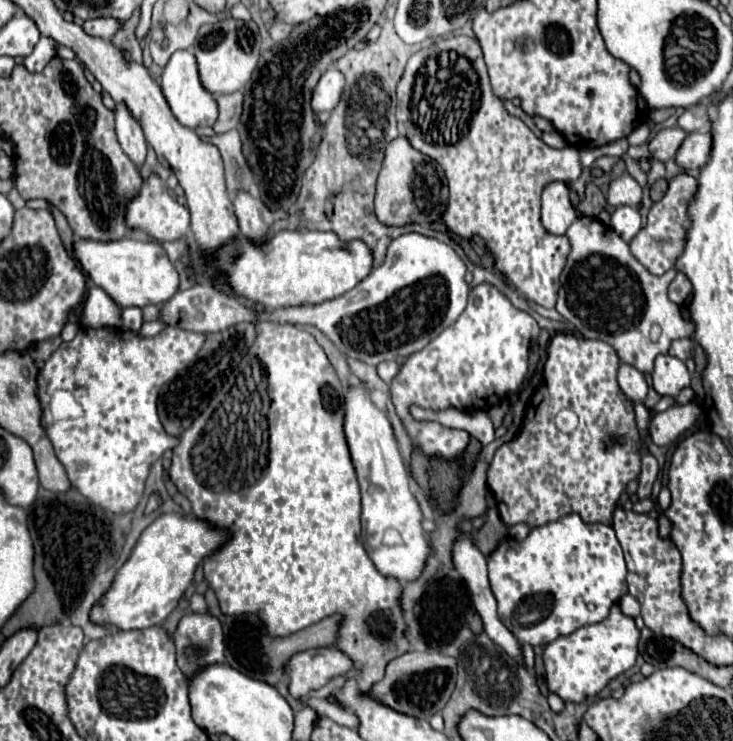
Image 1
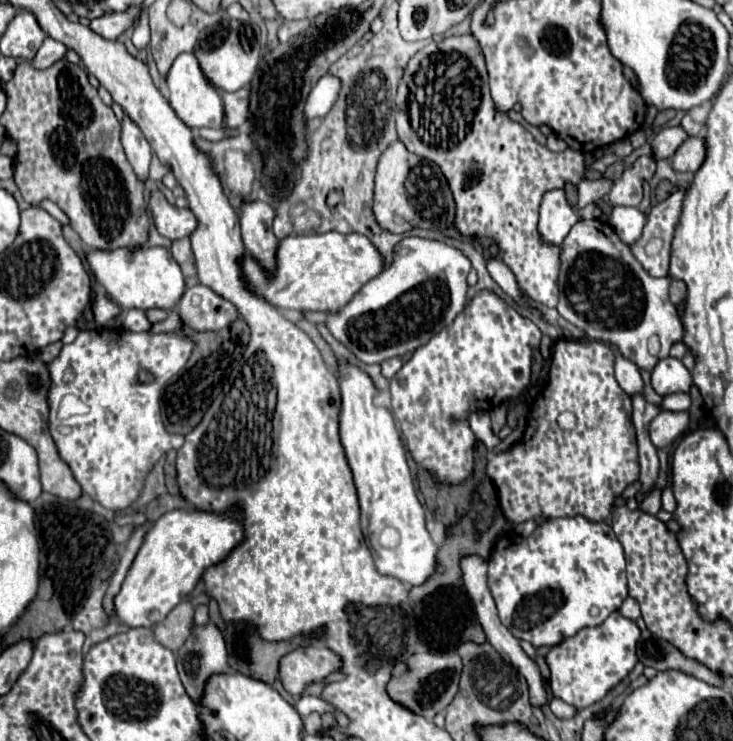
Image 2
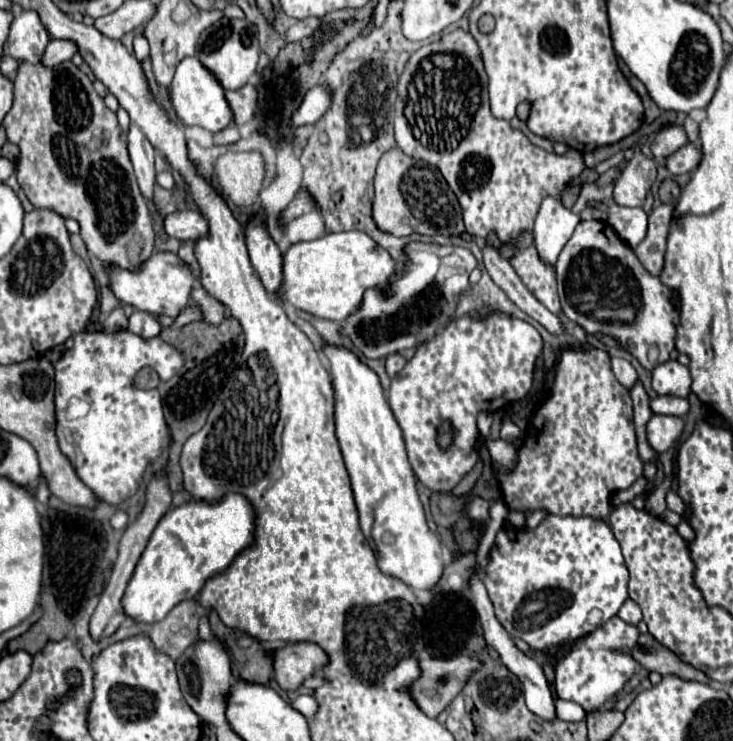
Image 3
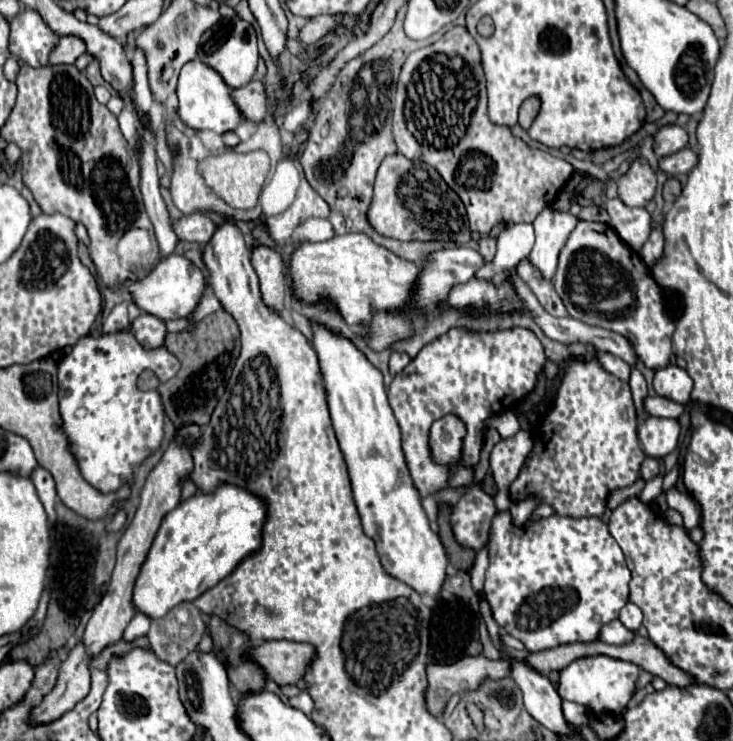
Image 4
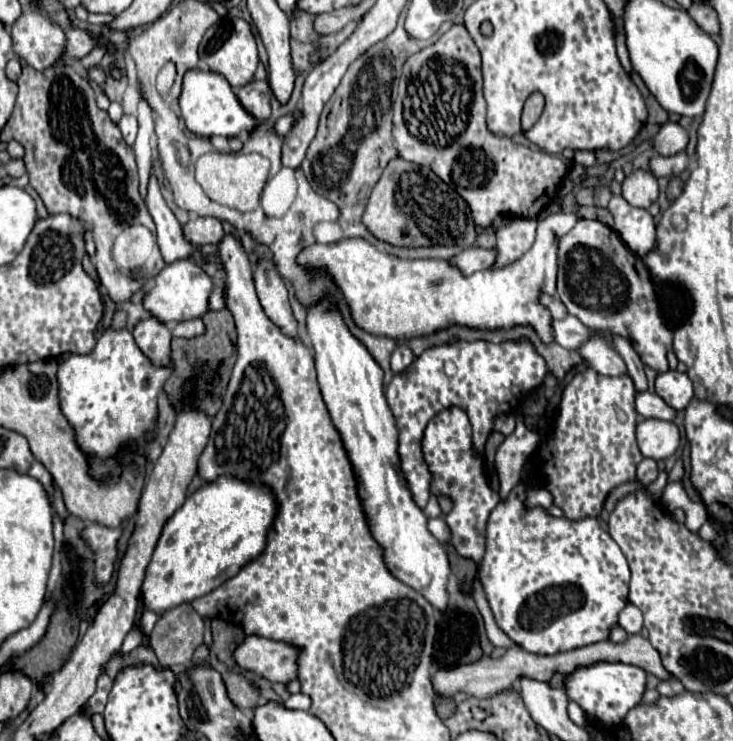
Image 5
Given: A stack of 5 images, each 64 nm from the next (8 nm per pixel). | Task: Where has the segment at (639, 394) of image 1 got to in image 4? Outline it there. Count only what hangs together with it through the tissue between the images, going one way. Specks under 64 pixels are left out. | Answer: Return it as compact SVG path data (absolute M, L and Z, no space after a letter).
M598 352L598 360L600 360L600 364L602 364L610 374L614 374L618 380L624 380L624 382L630 380L632 368L630 368L624 360L620 360L620 358L616 358L616 356L608 354L608 352Z

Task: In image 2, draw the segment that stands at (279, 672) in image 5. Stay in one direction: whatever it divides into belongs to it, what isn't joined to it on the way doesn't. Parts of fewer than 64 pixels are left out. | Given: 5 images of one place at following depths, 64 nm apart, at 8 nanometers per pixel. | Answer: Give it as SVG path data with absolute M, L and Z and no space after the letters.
M314 642L306 648L296 648L280 662L280 680L292 696L302 696L308 684L320 682L332 672L342 668L340 656L336 656L326 644Z

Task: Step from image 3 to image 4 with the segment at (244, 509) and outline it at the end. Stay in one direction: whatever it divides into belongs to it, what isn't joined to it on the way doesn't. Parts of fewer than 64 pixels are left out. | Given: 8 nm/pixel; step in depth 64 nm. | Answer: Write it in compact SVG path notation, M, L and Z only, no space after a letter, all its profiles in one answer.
M222 484L212 494L194 494L192 498L180 502L172 512L168 512L154 536L154 542L148 550L148 556L140 568L140 576L136 578L132 592L134 610L146 614L150 620L166 616L176 604L186 600L196 600L208 588L226 578L248 554L256 552L262 542L262 524L266 518L264 502L248 494L242 488Z

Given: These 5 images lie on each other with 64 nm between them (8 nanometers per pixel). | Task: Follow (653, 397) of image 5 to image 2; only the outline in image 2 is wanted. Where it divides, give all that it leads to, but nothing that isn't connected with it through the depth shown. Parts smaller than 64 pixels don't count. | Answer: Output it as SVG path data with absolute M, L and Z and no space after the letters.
M676 392L676 394L664 396L660 406L662 406L664 410L672 410L672 412L688 410L688 408L690 408L690 394L688 394L688 392Z

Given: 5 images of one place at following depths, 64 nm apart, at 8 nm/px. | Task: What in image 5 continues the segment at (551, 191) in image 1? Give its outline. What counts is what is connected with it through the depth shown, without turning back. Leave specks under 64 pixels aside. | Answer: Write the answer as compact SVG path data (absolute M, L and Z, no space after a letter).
M572 212L548 214L538 220L538 236L534 246L512 266L494 268L474 272L472 276L464 278L452 264L446 260L404 260L386 252L380 252L374 244L364 238L342 238L334 244L312 244L300 252L296 262L302 268L310 270L326 270L332 282L340 288L354 324L370 334L382 334L394 340L404 340L412 336L426 336L448 324L464 324L470 328L508 328L508 326L524 326L532 324L538 336L548 344L552 340L552 316L540 304L538 294L544 290L548 294L556 292L556 254L560 236L570 232L576 224L578 216Z

